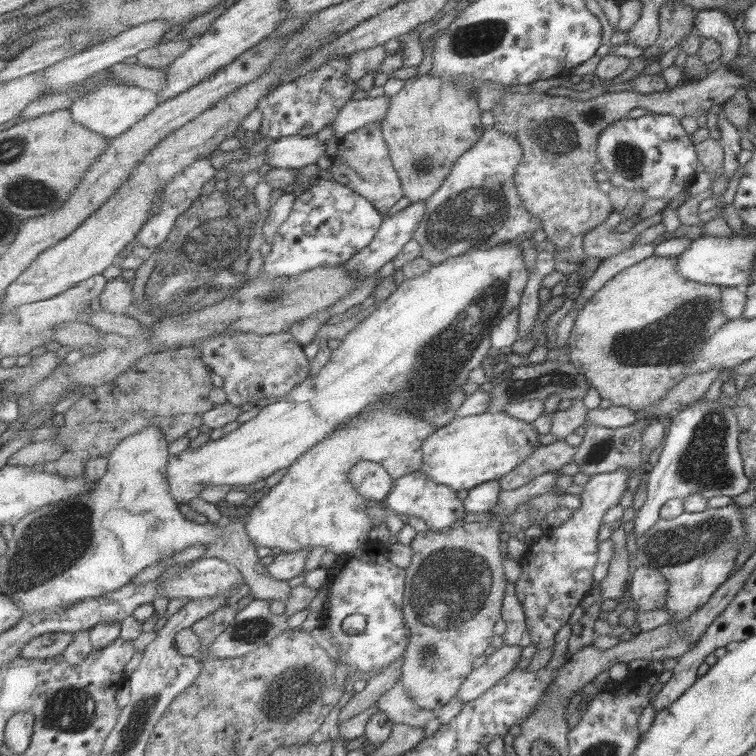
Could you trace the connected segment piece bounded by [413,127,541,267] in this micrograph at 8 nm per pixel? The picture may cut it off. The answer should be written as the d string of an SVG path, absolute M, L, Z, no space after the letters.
M494 127L484 132L484 137L477 145L463 154L463 157L448 175L442 189L433 194L426 202L427 213L419 223L413 239L420 245L420 258L431 262L433 267L449 261L451 258L472 252L473 250L488 250L497 244L511 242L513 246L530 238L533 228L541 228L541 220L523 208L519 196L516 194L515 172L523 157L520 144L507 134L502 134Z

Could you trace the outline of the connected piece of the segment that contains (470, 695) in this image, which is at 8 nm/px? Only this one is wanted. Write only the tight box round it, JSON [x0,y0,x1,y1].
[456,645,522,703]

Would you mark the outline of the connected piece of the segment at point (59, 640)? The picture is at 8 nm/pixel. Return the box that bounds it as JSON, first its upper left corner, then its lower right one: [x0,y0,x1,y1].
[22,632,73,659]

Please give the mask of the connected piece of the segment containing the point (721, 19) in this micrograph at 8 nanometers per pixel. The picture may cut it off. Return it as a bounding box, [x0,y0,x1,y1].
[693,10,739,64]

